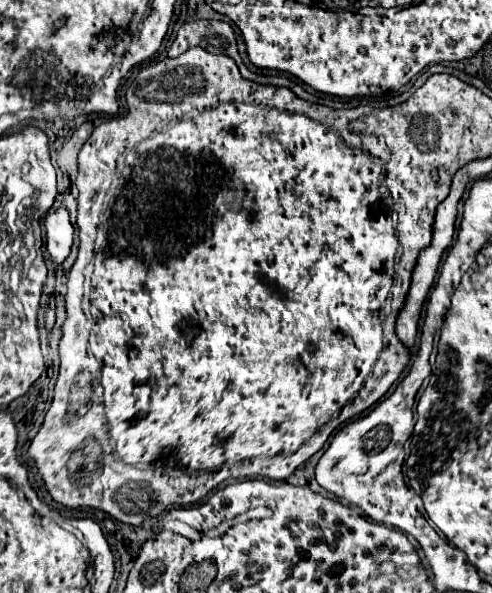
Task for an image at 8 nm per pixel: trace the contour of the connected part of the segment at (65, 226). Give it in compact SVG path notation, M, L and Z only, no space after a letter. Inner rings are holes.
M64 206L52 210L46 216L46 250L54 262L54 266L62 266L70 254L74 242L74 230Z

